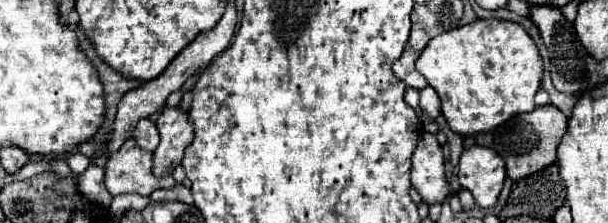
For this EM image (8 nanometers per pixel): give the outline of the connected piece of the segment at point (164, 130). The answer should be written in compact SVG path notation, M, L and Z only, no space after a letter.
M163 108L157 118L157 130L161 142L153 152L153 174L163 178L181 164L183 150L193 140L193 126L187 120L187 112L179 108Z

